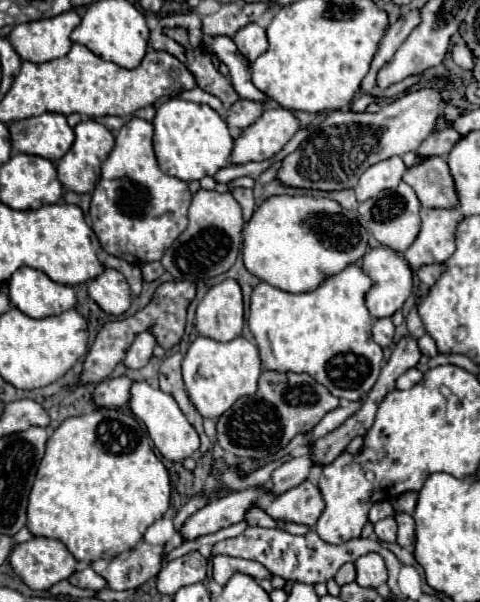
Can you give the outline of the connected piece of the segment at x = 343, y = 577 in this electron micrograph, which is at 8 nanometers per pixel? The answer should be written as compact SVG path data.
M352 562L344 564L344 566L336 572L334 580L338 582L338 586L344 586L344 584L348 584L348 582L354 582L354 580L356 580L356 570L354 570L354 564L352 564Z

